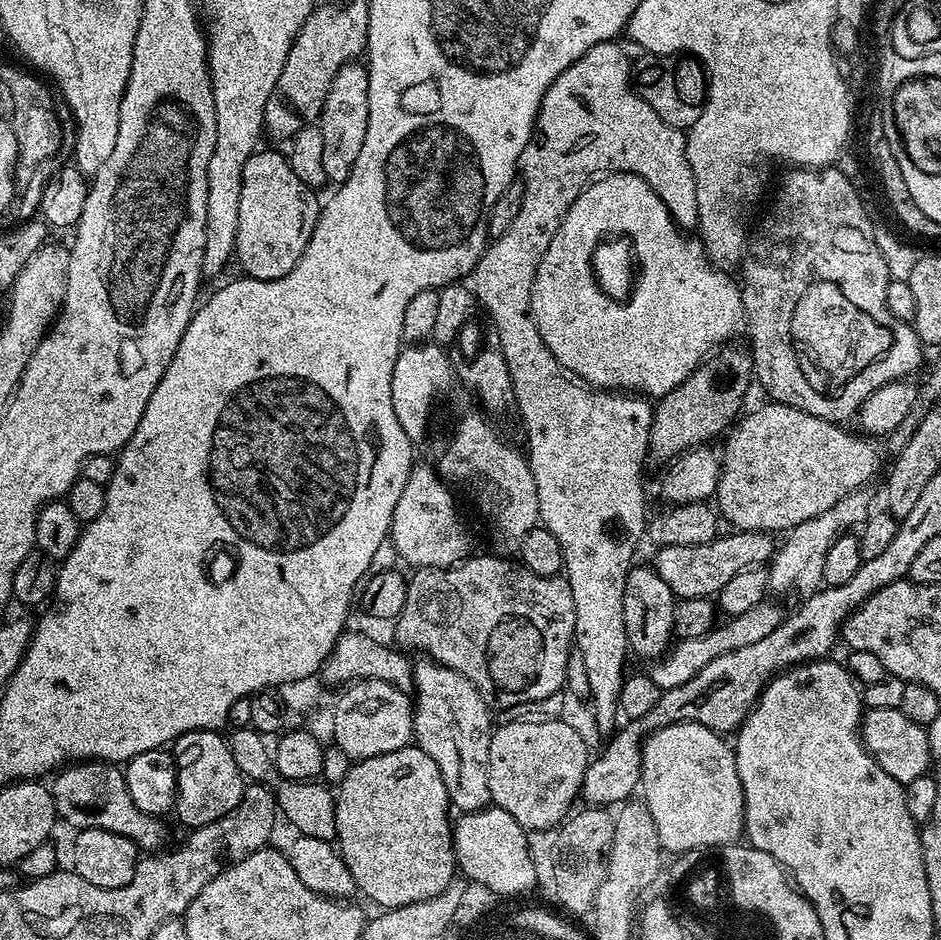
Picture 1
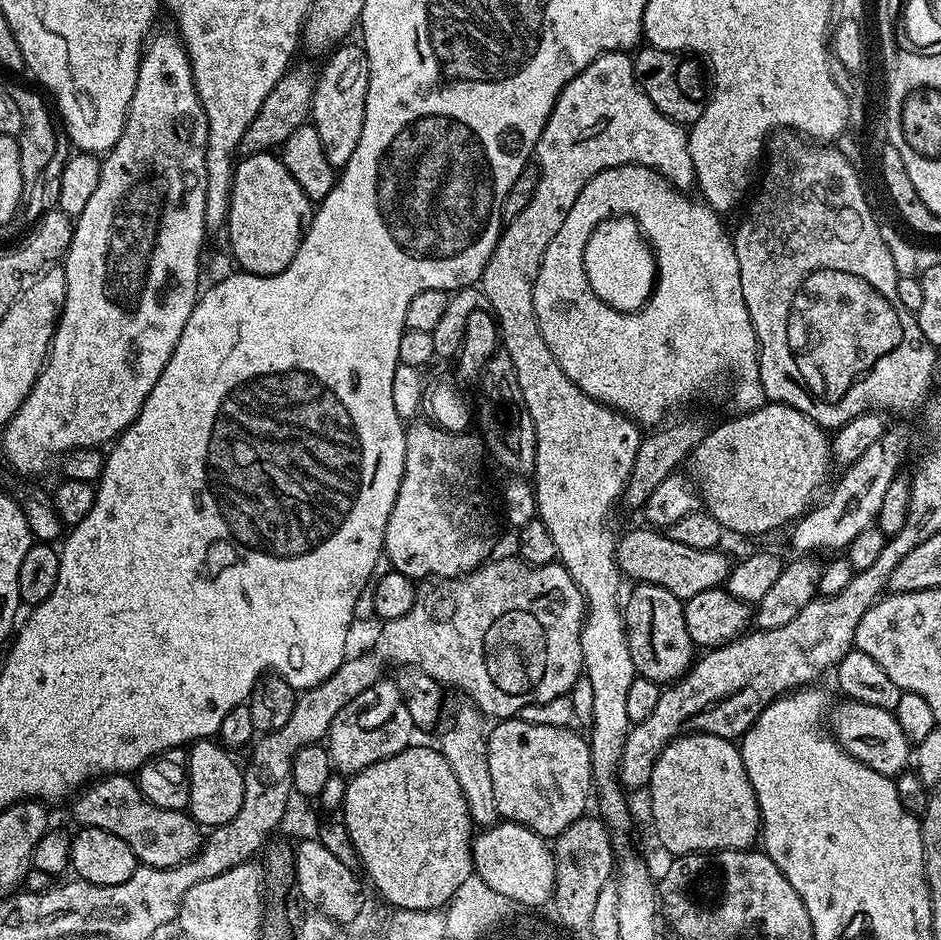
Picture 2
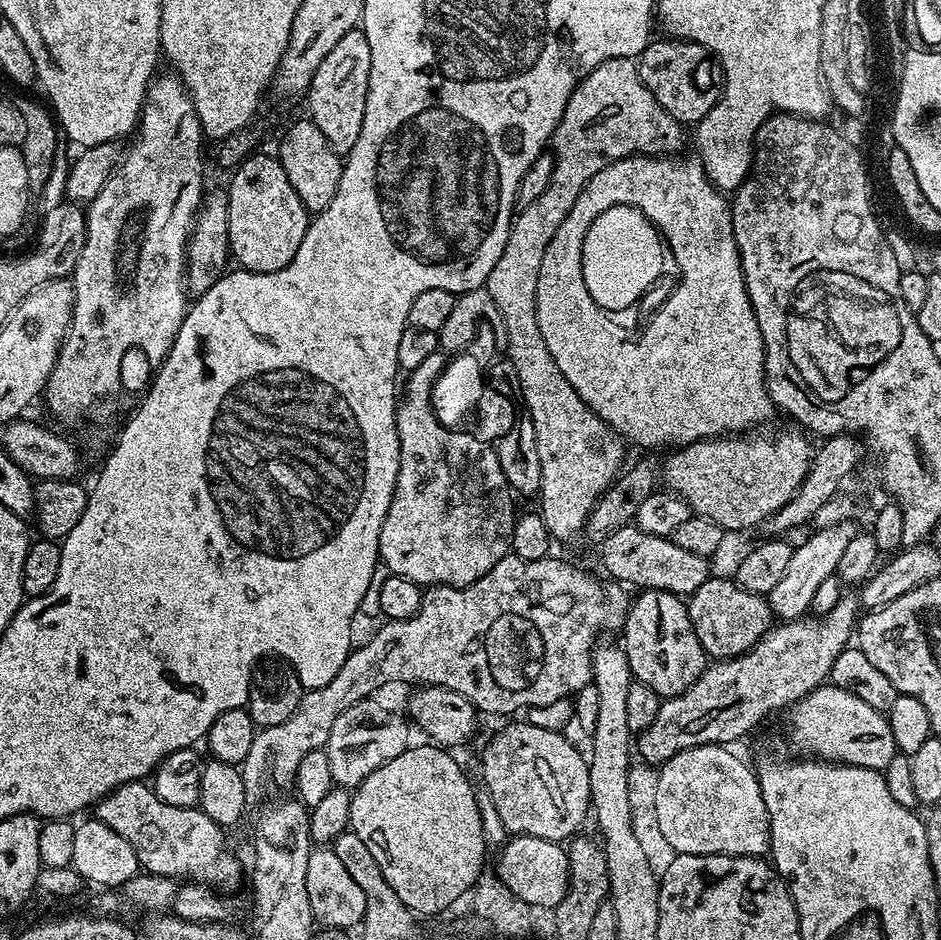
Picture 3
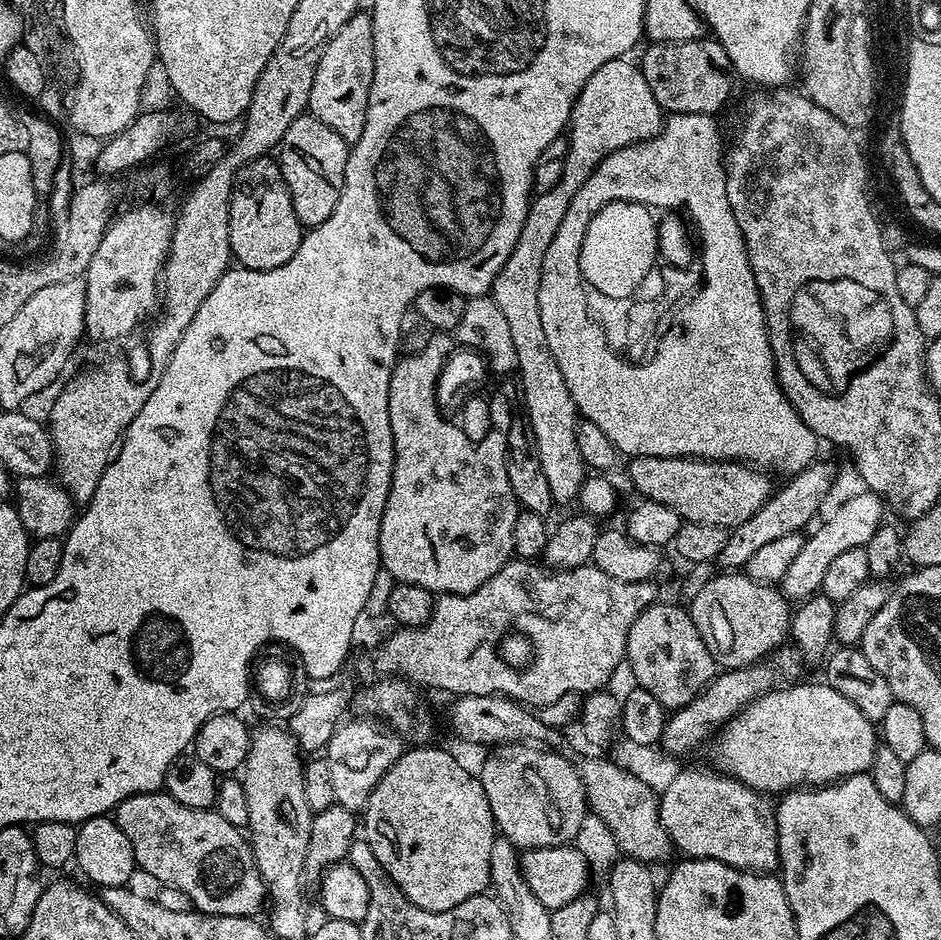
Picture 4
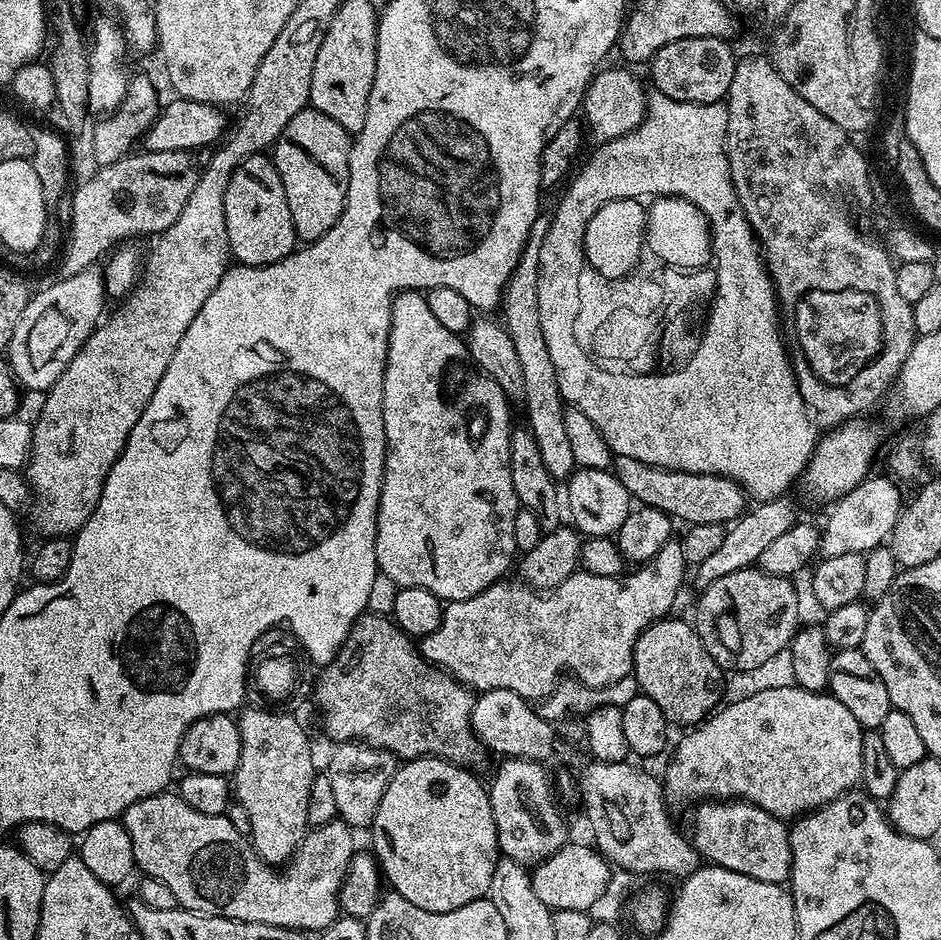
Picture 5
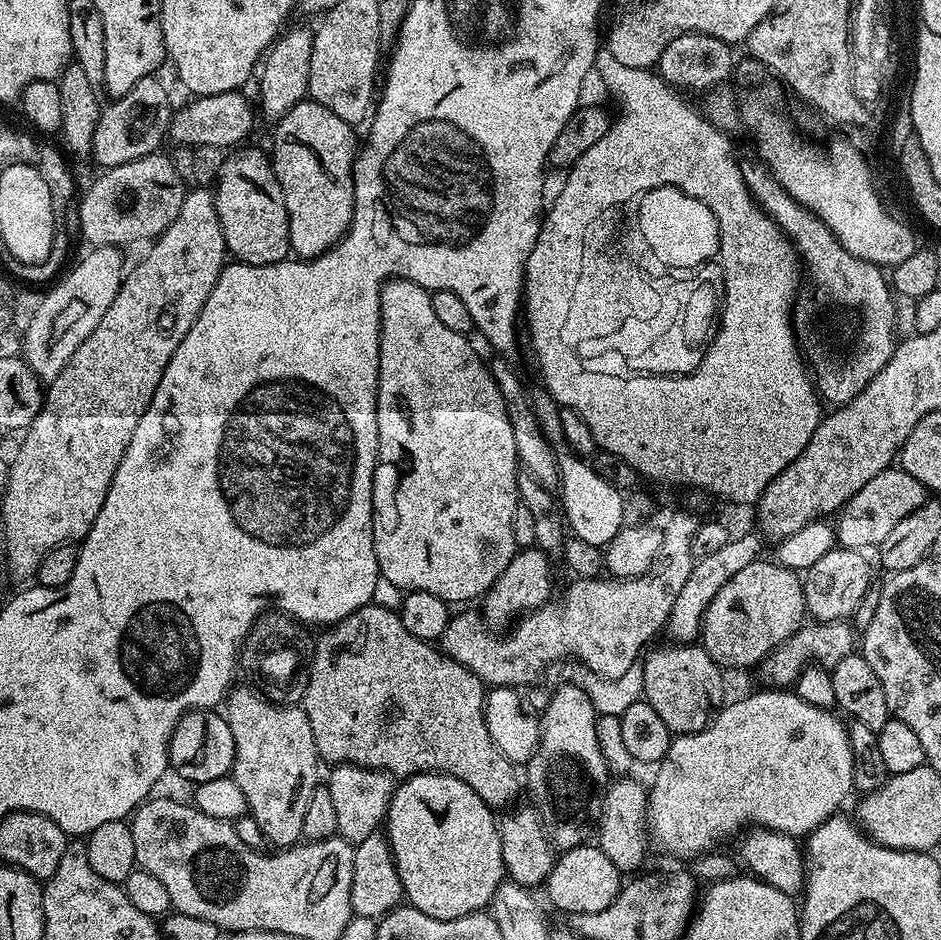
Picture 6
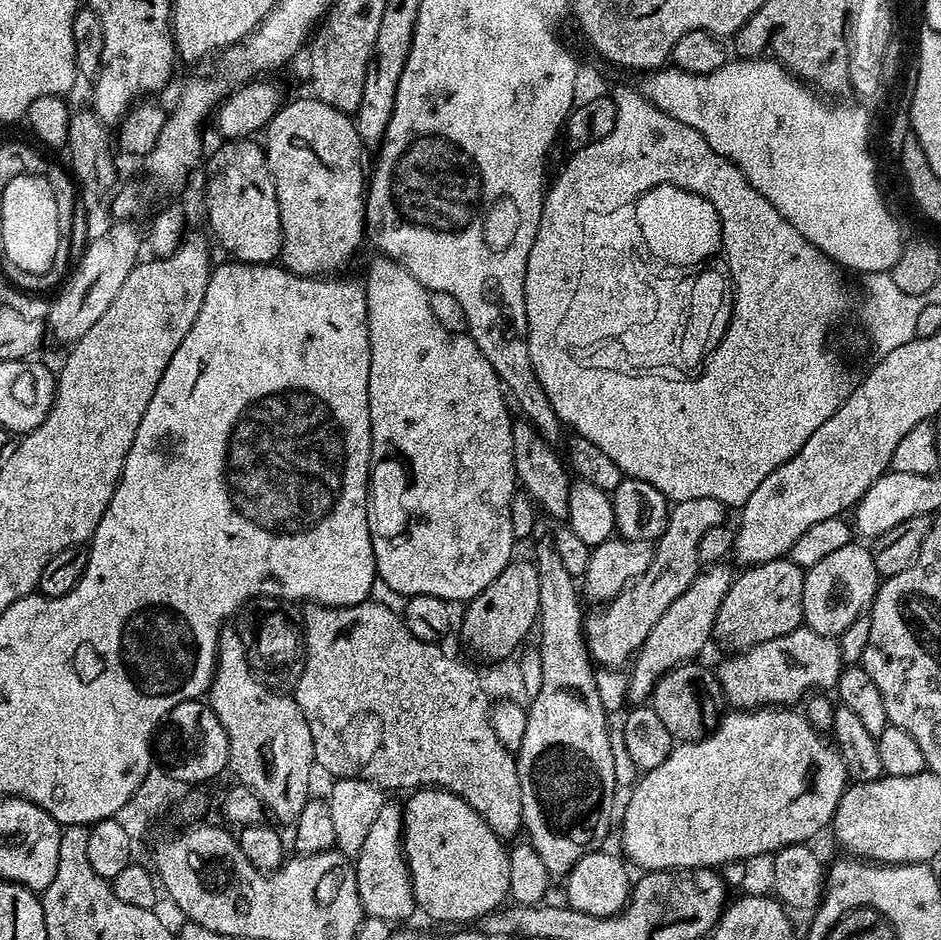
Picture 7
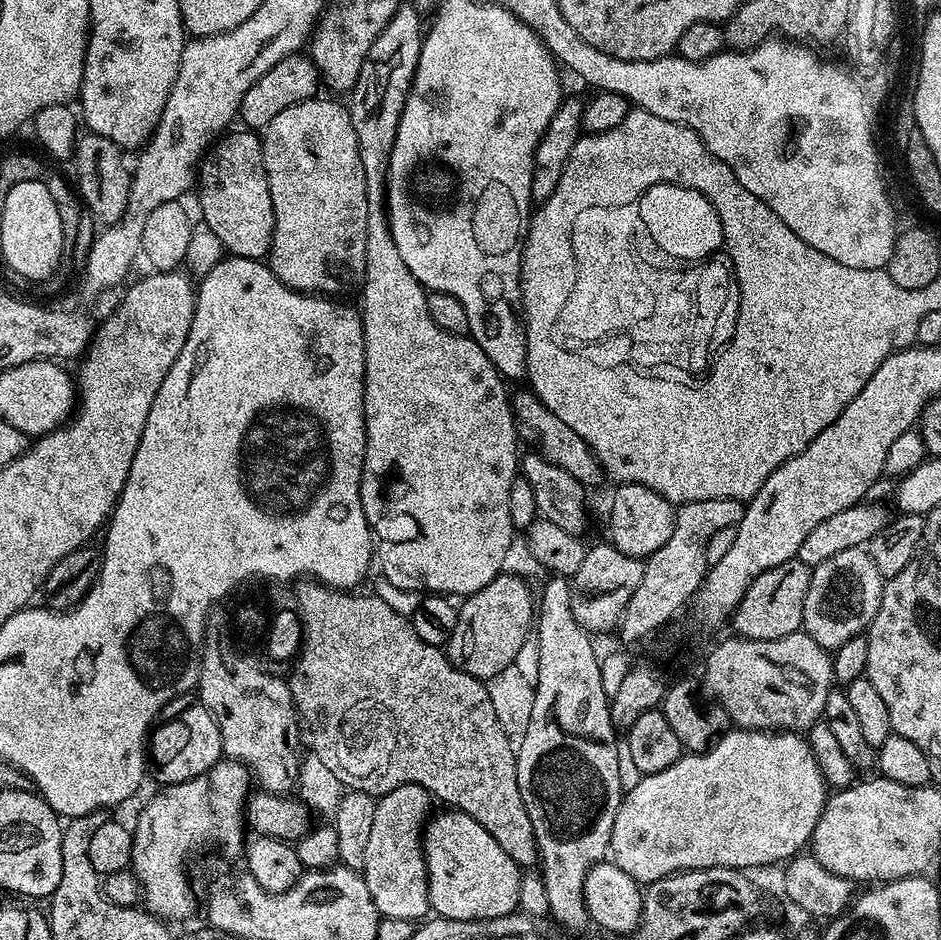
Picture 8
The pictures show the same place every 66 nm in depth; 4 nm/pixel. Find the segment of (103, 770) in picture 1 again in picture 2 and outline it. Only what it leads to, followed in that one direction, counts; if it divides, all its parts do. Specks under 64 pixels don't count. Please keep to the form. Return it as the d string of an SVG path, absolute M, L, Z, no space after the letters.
M113 774L97 778L75 793L71 804L72 816L80 828L97 828L110 834L118 834L118 838L122 838L122 842L126 842L126 846L134 850L140 864L169 868L178 866L200 851L200 825L187 811L162 810L162 806L151 804L142 795L139 783L131 775Z

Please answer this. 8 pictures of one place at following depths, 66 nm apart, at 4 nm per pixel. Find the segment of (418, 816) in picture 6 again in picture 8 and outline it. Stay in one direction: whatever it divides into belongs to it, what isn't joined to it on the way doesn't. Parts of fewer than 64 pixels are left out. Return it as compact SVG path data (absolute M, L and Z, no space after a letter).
M444 810L427 821L424 830L424 869L428 872L428 902L438 916L459 920L502 917L518 908L520 865L490 838L470 814Z

